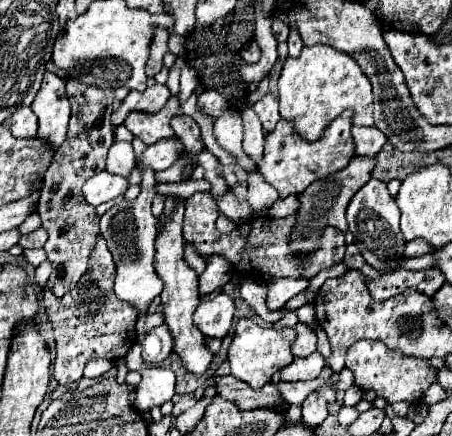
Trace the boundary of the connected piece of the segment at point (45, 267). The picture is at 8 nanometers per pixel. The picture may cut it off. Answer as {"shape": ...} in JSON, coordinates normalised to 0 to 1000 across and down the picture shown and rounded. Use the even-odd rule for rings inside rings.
{"shape":[[[106,596],[97,599],[80,615],[77,642],[84,654],[91,654],[91,661],[95,661],[102,654],[104,642],[115,622],[117,622],[115,606]]]}

